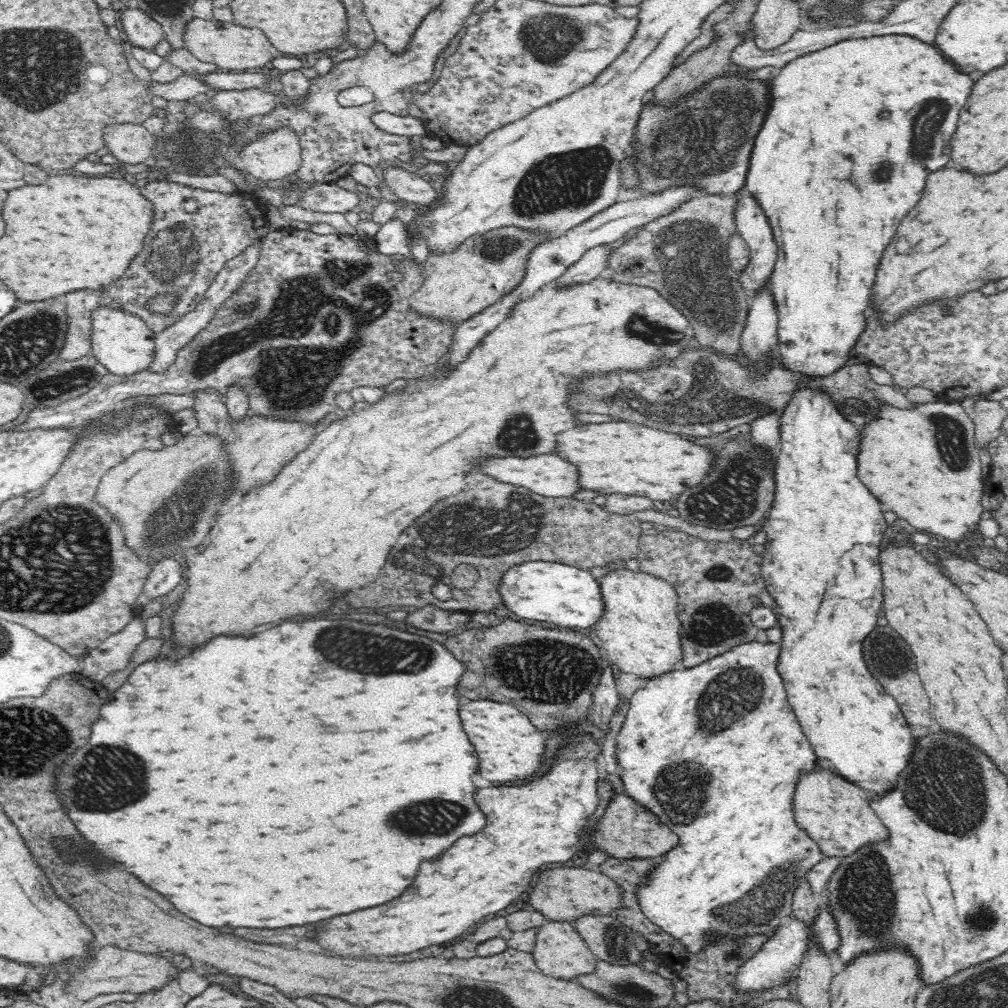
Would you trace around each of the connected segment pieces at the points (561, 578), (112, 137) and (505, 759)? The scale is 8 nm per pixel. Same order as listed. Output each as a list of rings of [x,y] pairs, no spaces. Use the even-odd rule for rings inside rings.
[[[558,560],[524,562],[502,574],[500,593],[506,608],[522,618],[564,628],[592,628],[599,624],[606,612],[598,580],[589,571],[578,570],[578,567]]]
[[[120,124],[108,126],[104,144],[118,162],[140,164],[153,157],[156,139],[140,124]]]
[[[474,700],[470,704],[462,706],[462,722],[468,730],[468,736],[472,742],[476,742],[479,754],[484,756],[482,760],[482,776],[490,782],[520,782],[530,780],[536,774],[542,772],[546,766],[546,737],[531,719],[520,712],[520,709],[513,703],[500,704],[492,700]]]

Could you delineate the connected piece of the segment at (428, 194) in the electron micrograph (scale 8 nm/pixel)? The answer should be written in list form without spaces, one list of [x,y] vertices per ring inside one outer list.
[[[388,167],[383,170],[384,182],[402,200],[431,206],[440,200],[440,190],[432,187],[426,179],[419,177],[416,173],[406,171],[400,167]]]

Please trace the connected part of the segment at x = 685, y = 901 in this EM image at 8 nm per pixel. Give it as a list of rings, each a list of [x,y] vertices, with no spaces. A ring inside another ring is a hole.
[[[747,642],[741,644],[740,646],[735,646],[728,652],[716,655],[714,658],[711,658],[706,662],[702,662],[702,664],[699,664],[698,666],[693,666],[689,669],[682,669],[682,666],[678,666],[678,669],[675,669],[672,672],[648,679],[648,682],[643,684],[642,688],[638,688],[638,690],[634,692],[633,696],[628,700],[630,702],[630,708],[628,708],[627,715],[625,716],[625,722],[617,737],[617,746],[619,749],[617,759],[618,763],[624,769],[622,781],[626,792],[628,795],[632,796],[632,798],[636,798],[638,802],[642,802],[644,806],[648,806],[650,810],[654,810],[654,812],[656,812],[656,814],[662,818],[662,822],[664,822],[664,824],[668,824],[668,826],[672,826],[672,828],[676,830],[676,834],[680,836],[680,846],[674,850],[670,850],[670,852],[666,854],[666,858],[660,858],[660,866],[656,866],[656,874],[653,873],[651,878],[648,878],[648,886],[643,887],[639,891],[640,908],[643,910],[643,913],[646,915],[646,917],[648,917],[654,924],[658,925],[662,930],[668,932],[668,934],[674,936],[674,938],[680,939],[680,941],[686,945],[686,949],[688,949],[688,951],[692,951],[693,953],[699,951],[704,946],[705,942],[707,941],[705,938],[710,933],[724,934],[728,935],[728,937],[735,937],[738,935],[775,932],[780,927],[778,925],[780,920],[782,920],[784,916],[792,915],[792,900],[794,899],[793,895],[803,884],[802,882],[807,880],[808,872],[810,872],[810,870],[812,870],[812,868],[814,868],[818,862],[822,862],[823,860],[823,850],[818,846],[818,843],[816,843],[815,839],[808,834],[808,831],[800,827],[799,823],[796,821],[796,786],[799,786],[798,782],[802,780],[802,776],[804,776],[804,774],[810,774],[810,772],[816,771],[816,768],[818,768],[818,758],[816,758],[816,754],[812,752],[812,748],[810,748],[810,744],[808,744],[808,739],[804,738],[804,734],[802,734],[802,730],[800,730],[800,726],[798,726],[798,720],[796,720],[796,716],[794,716],[794,712],[792,712],[793,708],[790,708],[790,704],[788,704],[788,696],[786,696],[786,690],[784,690],[784,682],[782,682],[782,678],[780,678],[780,674],[778,674],[780,650],[780,643],[777,642]]]

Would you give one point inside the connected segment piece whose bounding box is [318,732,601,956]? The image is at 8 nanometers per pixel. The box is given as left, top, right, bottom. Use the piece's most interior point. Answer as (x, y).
(526, 832)

